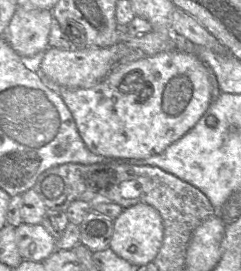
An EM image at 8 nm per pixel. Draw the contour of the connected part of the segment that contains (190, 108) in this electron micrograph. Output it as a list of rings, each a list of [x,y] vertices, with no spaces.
[[[170,50],[116,66],[92,88],[61,87],[43,76],[42,82],[62,97],[82,140],[91,152],[104,157],[146,159],[162,153],[193,128],[204,115],[212,102],[209,70],[196,54]]]

